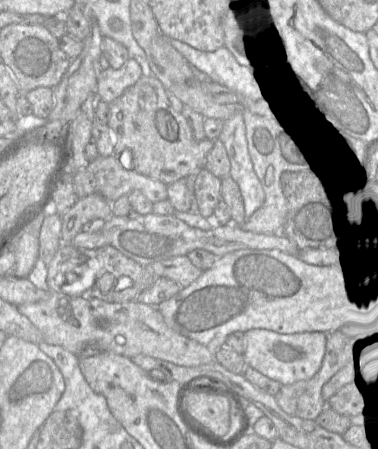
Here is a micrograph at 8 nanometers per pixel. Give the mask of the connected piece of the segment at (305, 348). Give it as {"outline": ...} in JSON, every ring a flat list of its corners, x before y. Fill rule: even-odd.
{"outline":[[255,328,246,331,245,336,246,350,243,356,248,365,282,385,312,378,323,363,327,344,327,333,325,332,281,334]]}

